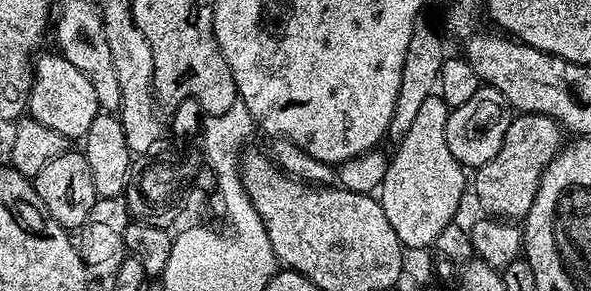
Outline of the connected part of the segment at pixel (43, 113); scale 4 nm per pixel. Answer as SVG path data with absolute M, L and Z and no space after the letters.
M59 53L36 56L33 68L33 88L29 91L28 114L39 125L65 135L66 138L77 141L91 129L91 121L99 114L95 89L91 89L91 81L71 65Z

